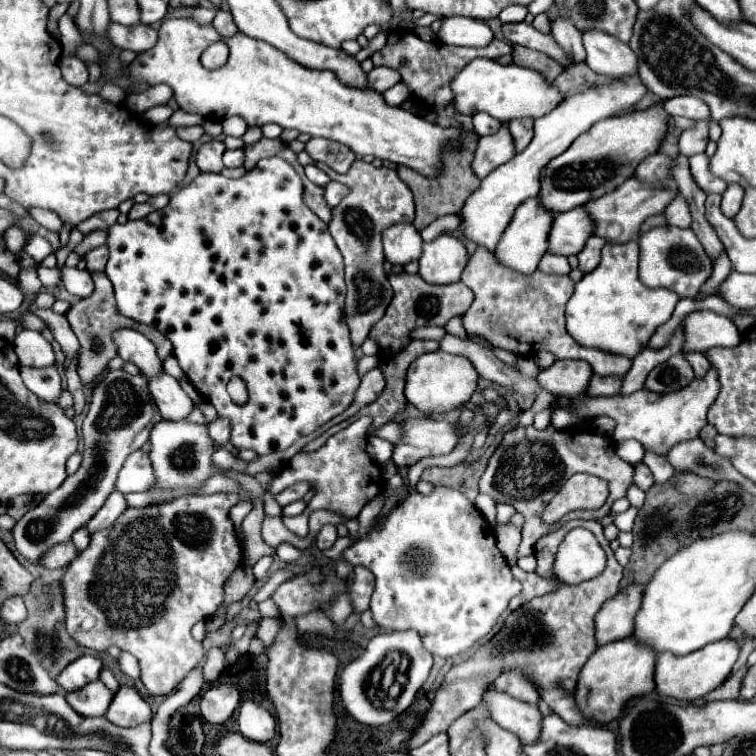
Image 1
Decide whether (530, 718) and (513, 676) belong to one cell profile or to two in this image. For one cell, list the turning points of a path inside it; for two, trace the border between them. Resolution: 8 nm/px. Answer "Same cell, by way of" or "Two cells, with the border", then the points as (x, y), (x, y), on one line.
Two cells, with the border (494, 685), (494, 689), (496, 691), (507, 693), (509, 696), (515, 697), (515, 700), (520, 700), (526, 702), (527, 704), (539, 705)

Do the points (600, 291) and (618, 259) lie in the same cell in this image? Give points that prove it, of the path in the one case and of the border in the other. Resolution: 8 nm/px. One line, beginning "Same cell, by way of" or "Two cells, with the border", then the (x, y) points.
Same cell, by way of (613, 275)

